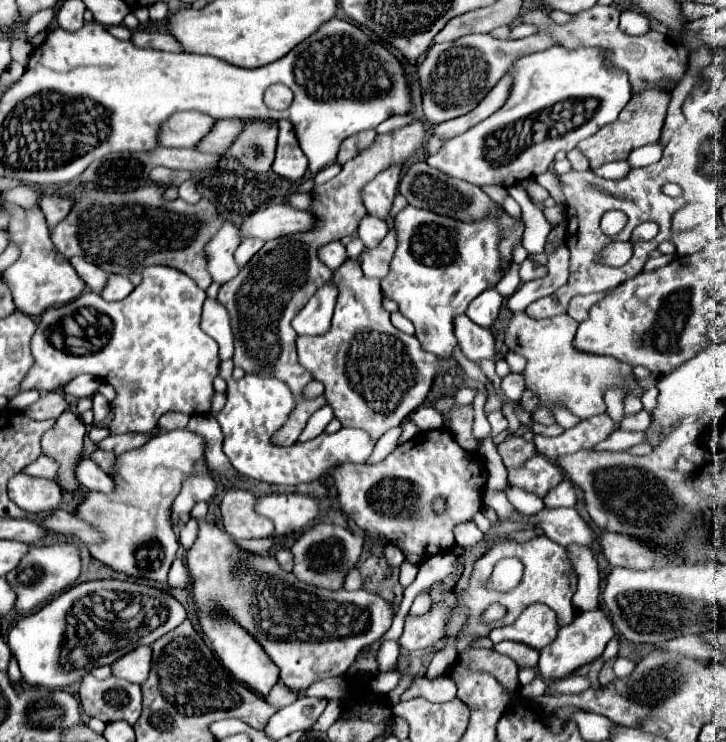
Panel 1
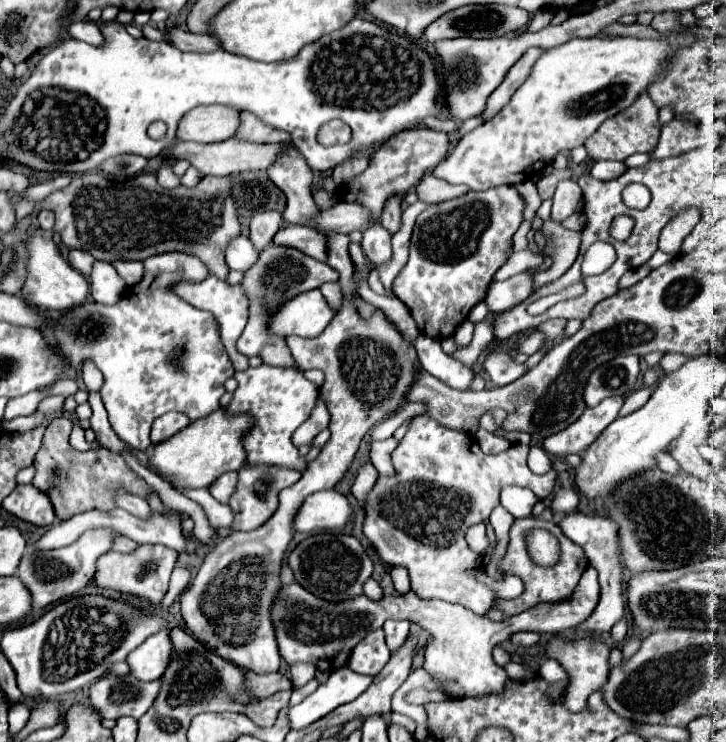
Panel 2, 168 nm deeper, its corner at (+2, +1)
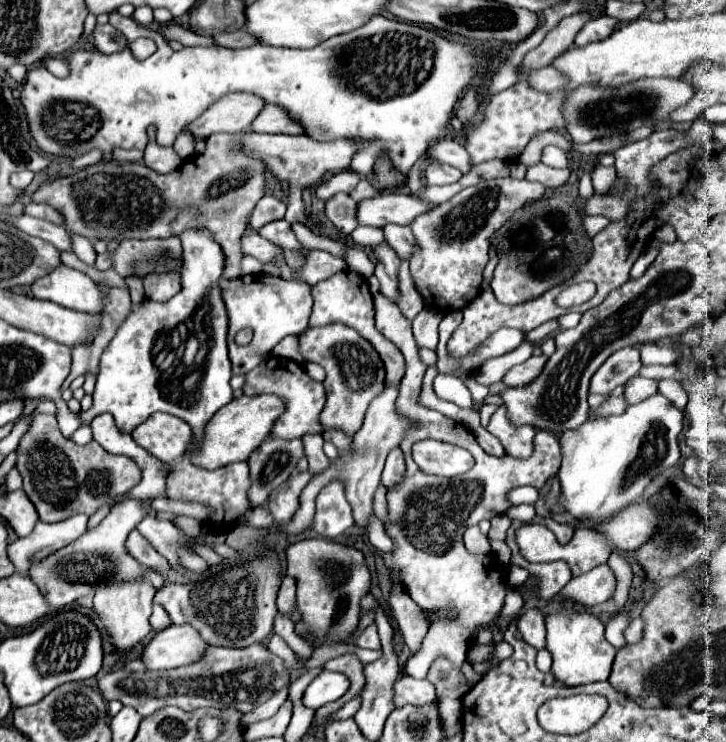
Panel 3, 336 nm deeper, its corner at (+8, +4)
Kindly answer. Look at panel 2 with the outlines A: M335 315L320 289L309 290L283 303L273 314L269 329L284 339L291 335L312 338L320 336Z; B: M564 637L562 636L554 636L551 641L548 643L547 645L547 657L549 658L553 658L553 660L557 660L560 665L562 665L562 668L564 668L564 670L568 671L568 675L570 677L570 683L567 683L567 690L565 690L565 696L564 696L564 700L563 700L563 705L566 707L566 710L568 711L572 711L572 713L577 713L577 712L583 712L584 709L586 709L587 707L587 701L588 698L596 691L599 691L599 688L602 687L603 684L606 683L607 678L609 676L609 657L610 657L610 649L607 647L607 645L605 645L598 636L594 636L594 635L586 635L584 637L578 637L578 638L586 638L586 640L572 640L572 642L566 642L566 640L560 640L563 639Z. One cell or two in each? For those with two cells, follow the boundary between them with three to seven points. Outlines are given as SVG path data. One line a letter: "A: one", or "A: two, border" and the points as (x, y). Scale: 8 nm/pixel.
A: one
B: one

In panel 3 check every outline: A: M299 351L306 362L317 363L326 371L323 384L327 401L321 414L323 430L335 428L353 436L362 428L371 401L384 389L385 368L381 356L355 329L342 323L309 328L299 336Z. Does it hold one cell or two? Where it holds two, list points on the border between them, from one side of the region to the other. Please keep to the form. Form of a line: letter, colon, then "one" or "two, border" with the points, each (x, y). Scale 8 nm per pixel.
A: one

